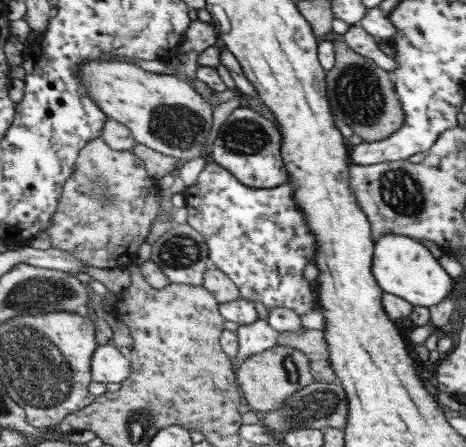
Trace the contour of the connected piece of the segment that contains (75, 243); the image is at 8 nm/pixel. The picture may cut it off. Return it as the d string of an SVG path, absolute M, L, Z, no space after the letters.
M103 137L92 140L84 150L80 152L79 158L76 160L76 171L70 176L68 182L64 186L64 194L60 200L60 207L57 209L51 224L47 227L46 232L50 235L51 246L53 248L60 248L65 252L73 254L75 259L83 261L83 264L87 267L94 267L100 269L112 269L112 268L128 268L133 264L139 252L139 246L145 242L145 238L149 236L151 232L151 224L155 222L155 218L163 219L161 216L161 187L157 183L157 178L153 177L146 167L146 162L137 156L132 150L113 150L106 142Z

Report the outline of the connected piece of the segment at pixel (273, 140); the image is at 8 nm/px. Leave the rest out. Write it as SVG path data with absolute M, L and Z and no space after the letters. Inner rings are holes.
M238 106L233 110L220 128L210 153L213 162L229 169L229 172L251 188L277 188L289 180L289 171L282 156L282 134L278 124L251 108Z

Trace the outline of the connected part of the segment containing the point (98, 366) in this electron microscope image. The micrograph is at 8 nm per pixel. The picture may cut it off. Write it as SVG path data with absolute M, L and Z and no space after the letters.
M105 343L96 350L92 360L92 379L95 382L122 384L132 375L132 361L127 360L114 344Z

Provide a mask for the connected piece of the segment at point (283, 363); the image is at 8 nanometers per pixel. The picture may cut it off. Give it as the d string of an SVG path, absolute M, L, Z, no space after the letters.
M277 344L275 347L250 356L237 364L238 382L246 403L258 415L275 412L284 402L301 388L313 382L308 358L301 350Z

